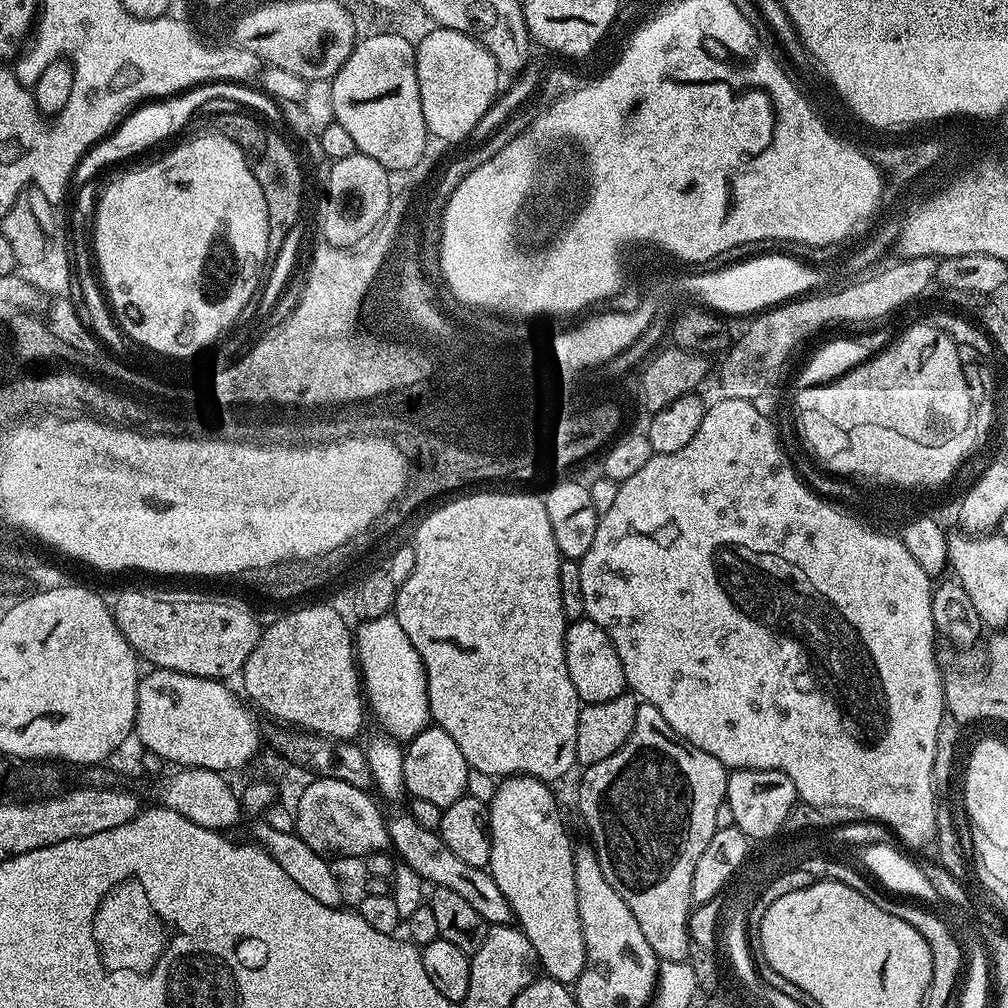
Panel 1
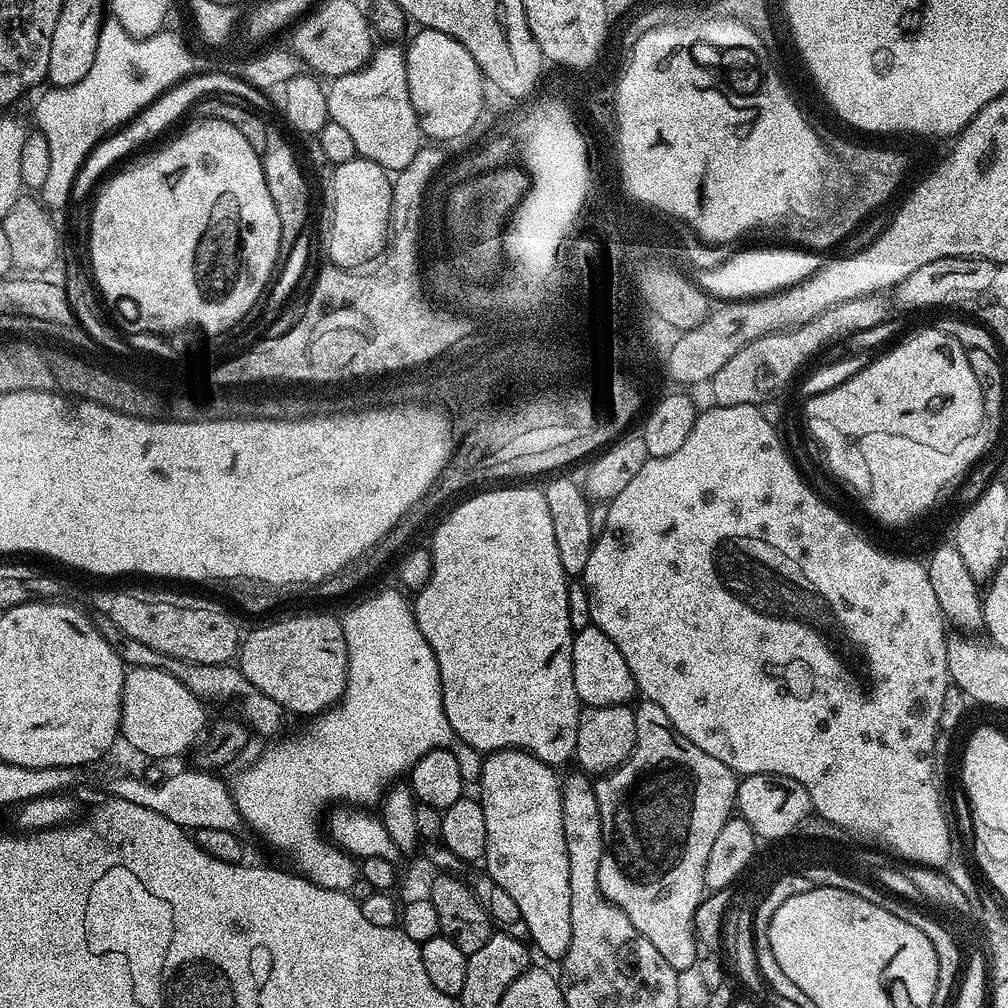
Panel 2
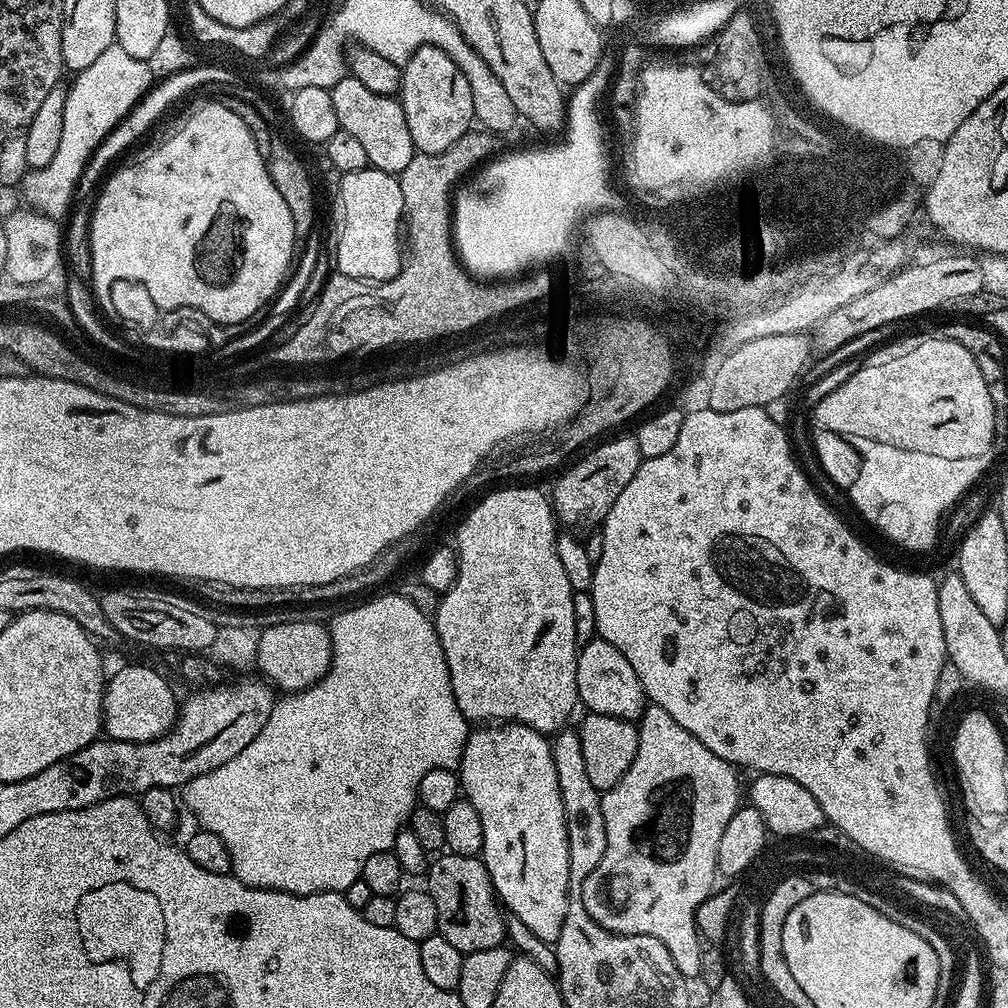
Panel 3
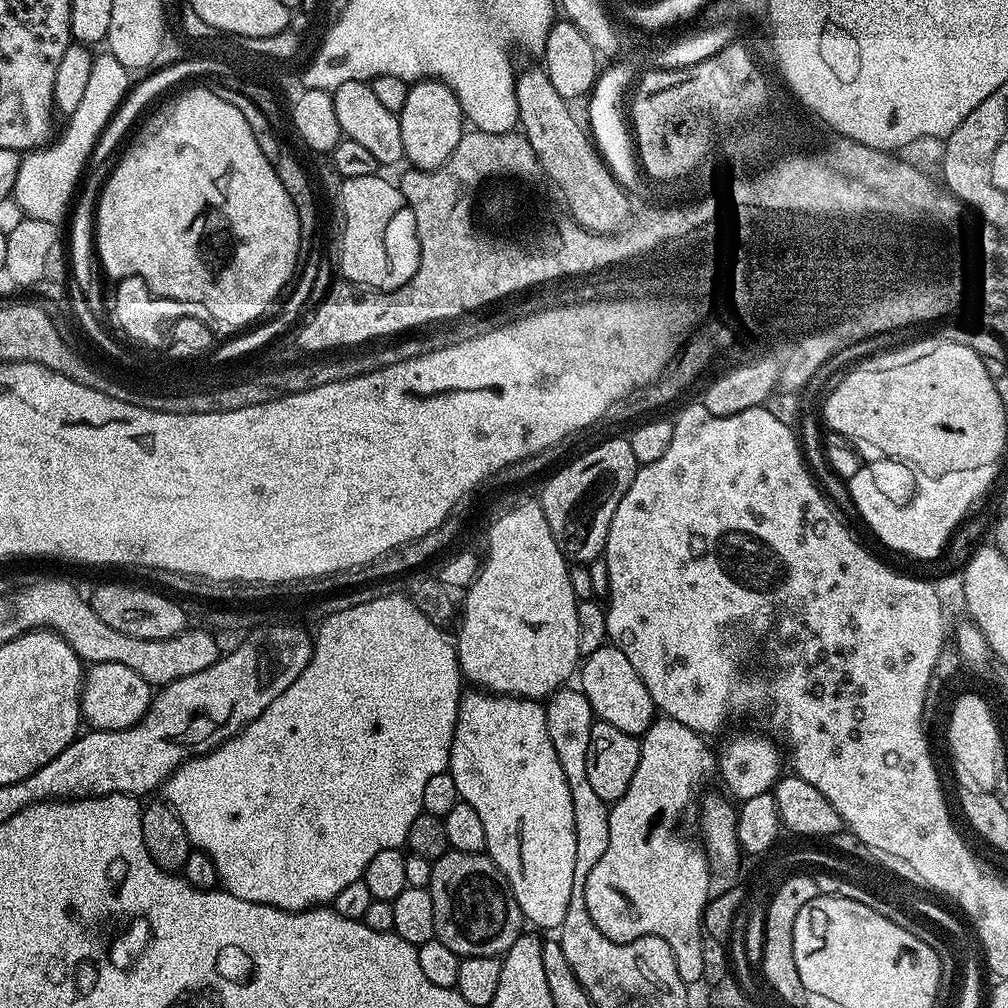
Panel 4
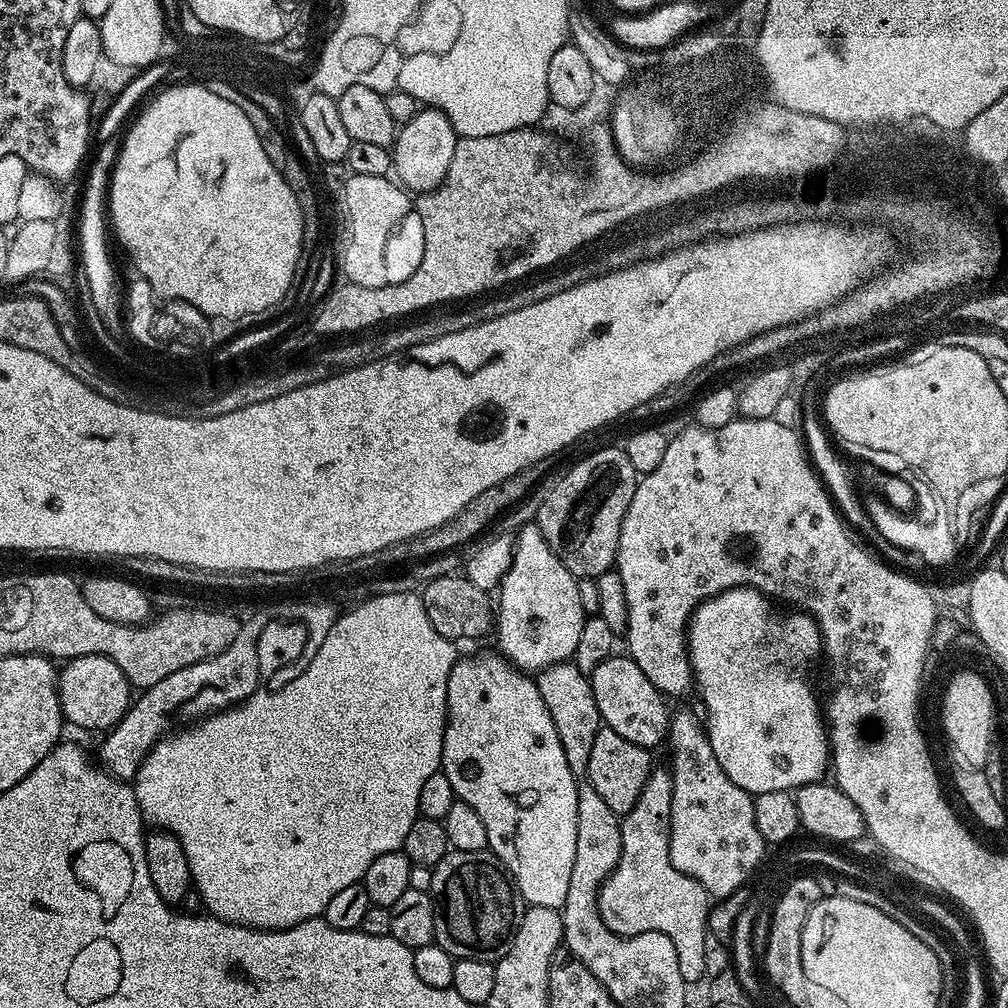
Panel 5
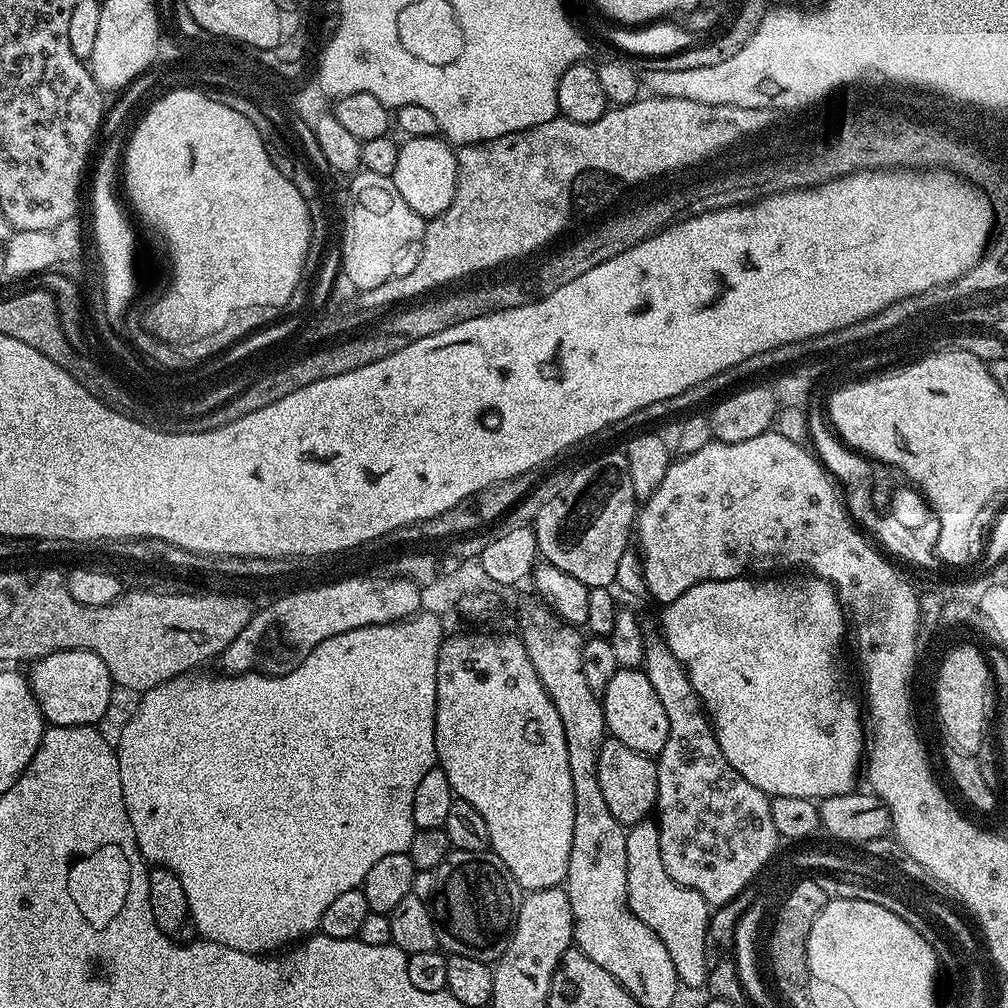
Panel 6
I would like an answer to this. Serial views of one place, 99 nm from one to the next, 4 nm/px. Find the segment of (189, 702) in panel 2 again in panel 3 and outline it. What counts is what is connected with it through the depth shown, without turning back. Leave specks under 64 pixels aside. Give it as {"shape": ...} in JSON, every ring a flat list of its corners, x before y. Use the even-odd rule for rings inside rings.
{"shape":[[128,664,107,677,104,686,104,722,102,732,107,739,145,744,159,740,171,731,178,715,178,699,172,688,152,668,144,664]]}

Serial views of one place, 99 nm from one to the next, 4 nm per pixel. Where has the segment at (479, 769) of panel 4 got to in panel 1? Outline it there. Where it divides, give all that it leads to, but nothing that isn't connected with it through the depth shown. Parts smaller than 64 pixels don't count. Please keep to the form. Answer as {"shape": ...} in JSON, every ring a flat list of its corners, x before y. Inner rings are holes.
{"shape":[[506,776,497,783,496,793,492,795,488,804,488,835,492,838,492,849,490,850,490,858,488,859,488,868,491,876,498,884,498,889,502,890,502,894,508,900,512,908,512,915,515,923,520,931,526,934,526,938,530,938,530,946,534,946,536,958,541,969,546,971,547,979,557,980,560,984,569,986,575,985,578,974,582,974,582,966,586,962,586,942,582,938,582,922,578,918,578,898,574,890,574,862,572,861,572,853,574,851,574,843,568,837,568,832,564,829,564,820,560,817,560,812,556,809,556,800,552,797,552,792,547,783,533,776]]}

